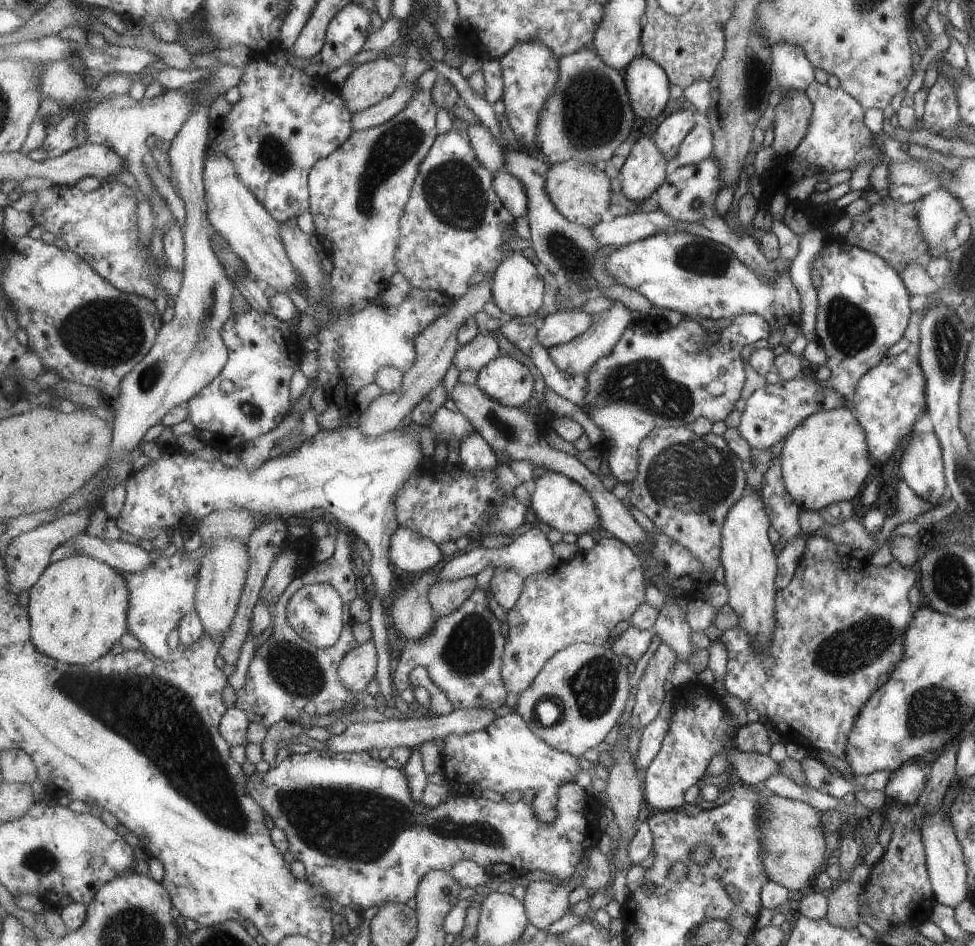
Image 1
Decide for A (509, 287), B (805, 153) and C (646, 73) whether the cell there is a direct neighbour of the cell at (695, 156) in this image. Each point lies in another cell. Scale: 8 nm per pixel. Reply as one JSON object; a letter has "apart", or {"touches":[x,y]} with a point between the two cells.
{"A":"apart","B":"apart","C":"apart"}

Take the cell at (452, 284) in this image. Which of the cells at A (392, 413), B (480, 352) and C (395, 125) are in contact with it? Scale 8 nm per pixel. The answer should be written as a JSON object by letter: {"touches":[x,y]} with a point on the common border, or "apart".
{"A":{"touches":[472,287]},"B":"apart","C":{"touches":[407,204]}}

